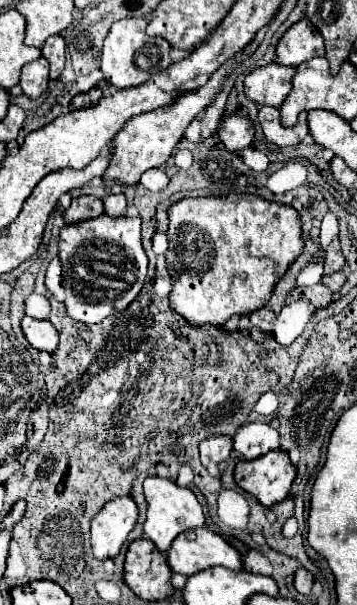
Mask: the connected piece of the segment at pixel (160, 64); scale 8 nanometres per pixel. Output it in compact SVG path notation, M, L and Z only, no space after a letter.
M139 16L139 18L123 18L117 20L103 44L103 52L101 52L101 70L105 80L115 86L115 88L131 88L131 86L139 86L143 82L147 82L153 74L163 72L165 68L169 68L171 58L171 44L159 36L149 36L145 32L147 28L147 18Z

